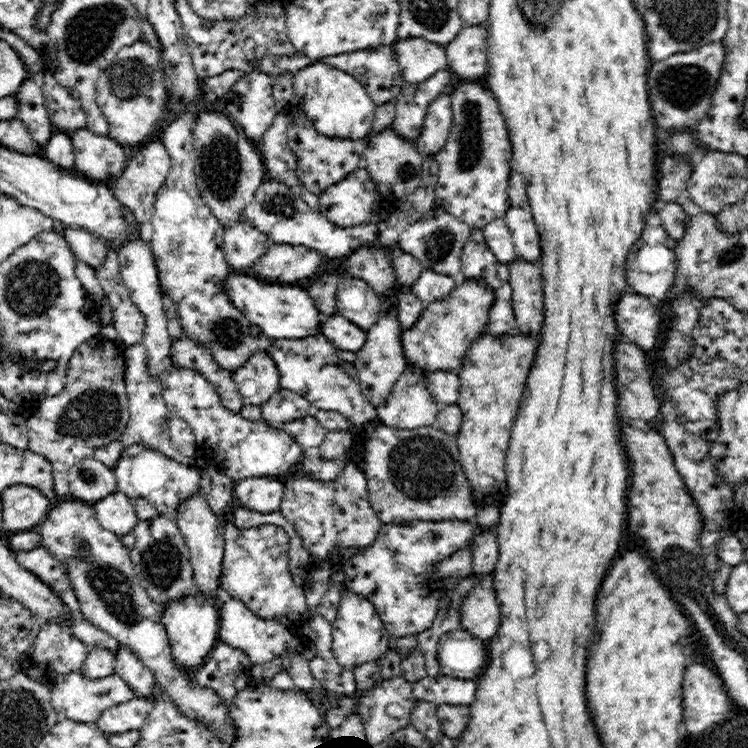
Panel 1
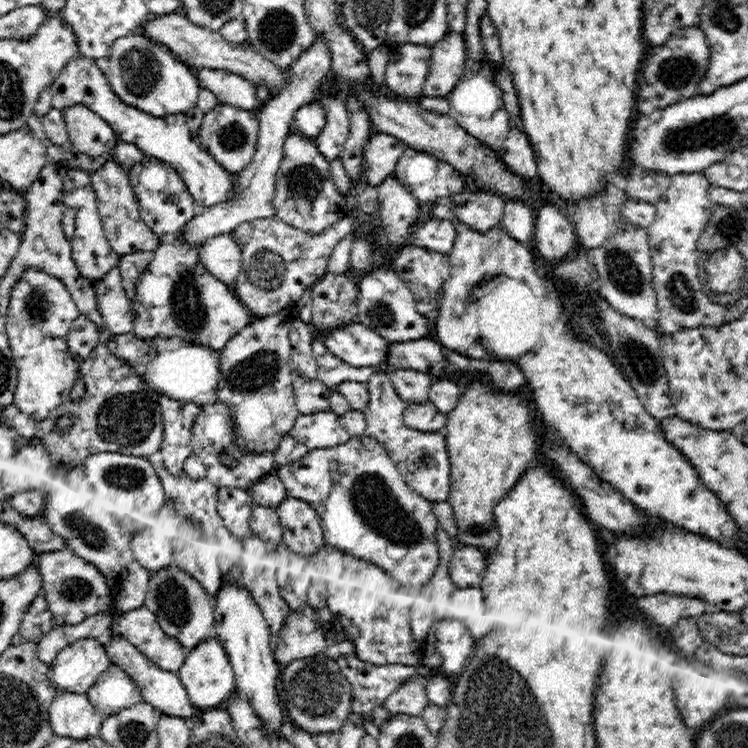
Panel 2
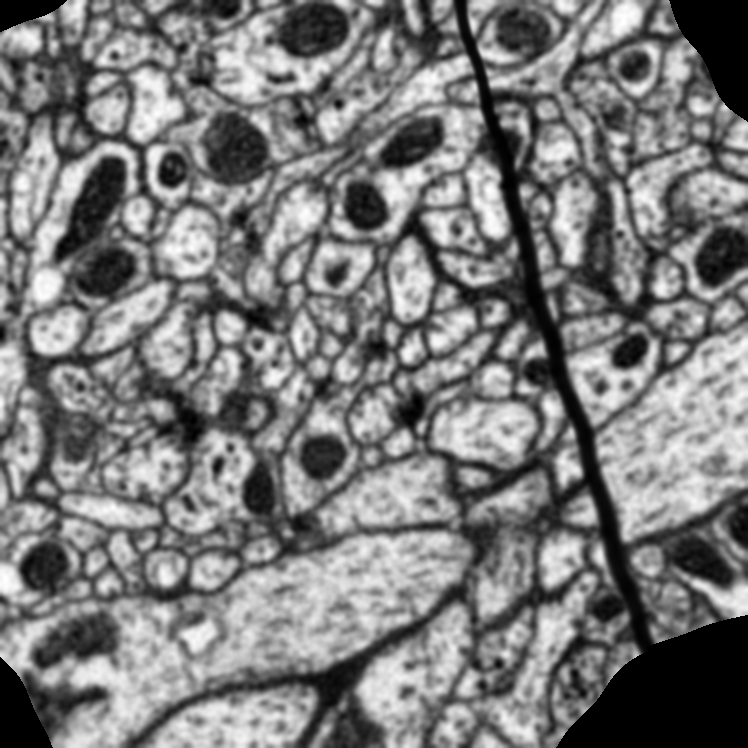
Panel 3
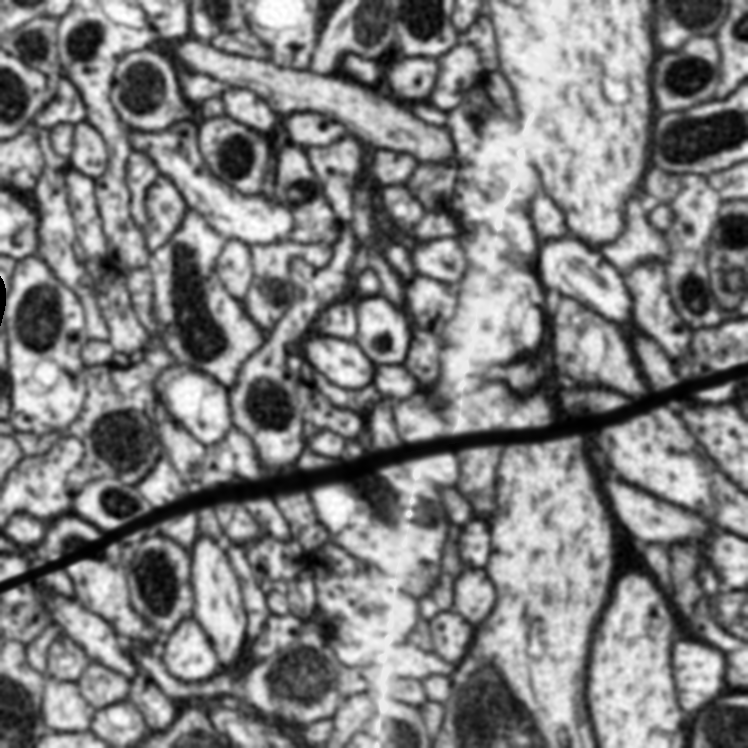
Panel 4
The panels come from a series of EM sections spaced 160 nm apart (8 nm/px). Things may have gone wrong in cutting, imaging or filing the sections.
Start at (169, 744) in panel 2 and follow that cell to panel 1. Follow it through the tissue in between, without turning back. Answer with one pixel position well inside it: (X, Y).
(128, 666)

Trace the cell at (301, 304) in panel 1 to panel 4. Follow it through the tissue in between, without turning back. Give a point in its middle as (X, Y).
(343, 363)

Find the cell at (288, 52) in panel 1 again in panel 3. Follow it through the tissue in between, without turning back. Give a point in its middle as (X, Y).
(613, 113)

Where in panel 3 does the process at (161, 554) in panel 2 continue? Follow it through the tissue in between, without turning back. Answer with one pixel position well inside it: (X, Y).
(138, 212)

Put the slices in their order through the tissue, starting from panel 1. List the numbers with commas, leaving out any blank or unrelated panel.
1, 3, 4, 2

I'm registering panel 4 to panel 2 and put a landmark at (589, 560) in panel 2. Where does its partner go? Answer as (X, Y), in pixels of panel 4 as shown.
(591, 538)

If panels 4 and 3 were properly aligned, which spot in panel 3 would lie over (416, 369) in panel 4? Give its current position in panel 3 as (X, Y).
(430, 390)

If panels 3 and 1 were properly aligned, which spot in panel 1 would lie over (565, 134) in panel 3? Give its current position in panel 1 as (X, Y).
(245, 83)

